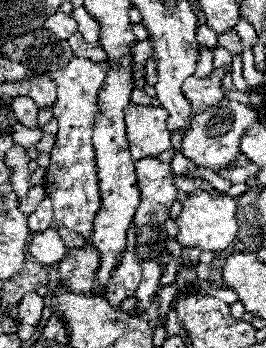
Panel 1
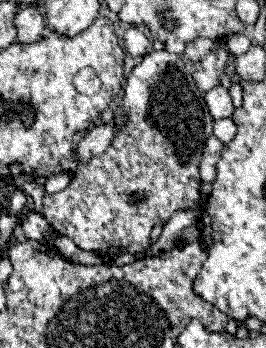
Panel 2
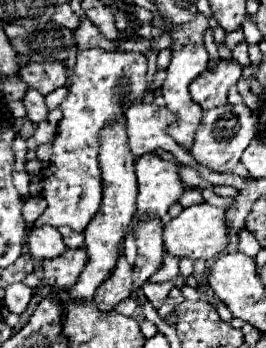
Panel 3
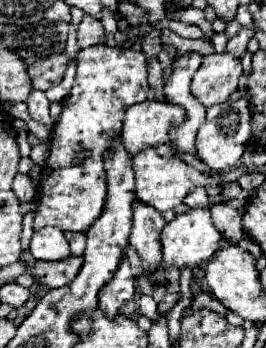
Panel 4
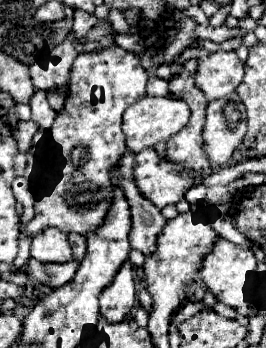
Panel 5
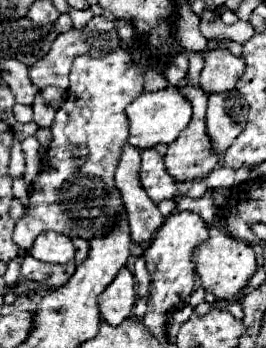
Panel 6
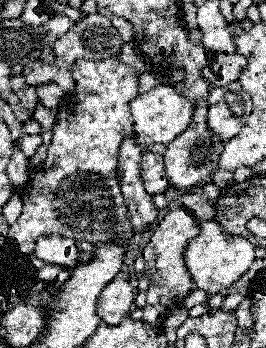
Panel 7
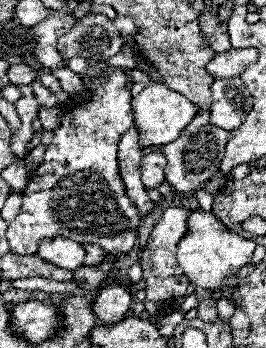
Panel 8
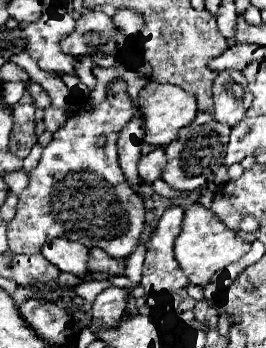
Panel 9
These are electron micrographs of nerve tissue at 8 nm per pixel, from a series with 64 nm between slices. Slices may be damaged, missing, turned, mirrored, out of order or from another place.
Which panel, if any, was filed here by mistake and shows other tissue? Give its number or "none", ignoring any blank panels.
2

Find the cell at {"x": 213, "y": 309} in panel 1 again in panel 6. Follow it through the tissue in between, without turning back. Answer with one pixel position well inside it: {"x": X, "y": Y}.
{"x": 217, "y": 332}

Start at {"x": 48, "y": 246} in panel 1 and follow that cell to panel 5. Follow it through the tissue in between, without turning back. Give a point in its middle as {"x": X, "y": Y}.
{"x": 51, "y": 245}

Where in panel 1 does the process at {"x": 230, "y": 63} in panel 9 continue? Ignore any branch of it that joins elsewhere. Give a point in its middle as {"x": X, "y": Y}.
{"x": 204, "y": 93}

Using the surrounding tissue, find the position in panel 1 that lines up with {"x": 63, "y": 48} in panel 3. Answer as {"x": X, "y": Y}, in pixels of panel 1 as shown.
{"x": 53, "y": 54}

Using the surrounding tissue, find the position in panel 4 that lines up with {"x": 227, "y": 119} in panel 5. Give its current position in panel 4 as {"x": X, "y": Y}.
{"x": 227, "y": 119}

